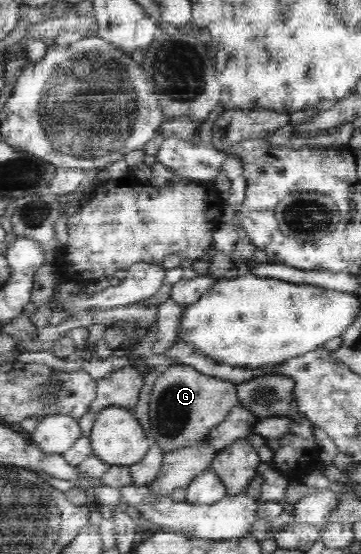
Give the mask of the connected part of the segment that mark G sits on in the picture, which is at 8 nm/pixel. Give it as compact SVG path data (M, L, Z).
M172 365L162 369L151 391L149 399L149 437L157 444L164 454L176 448L186 448L187 445L196 444L210 436L210 430L216 428L229 414L233 406L238 403L237 388L233 382L220 378L206 376L198 369L186 365Z

